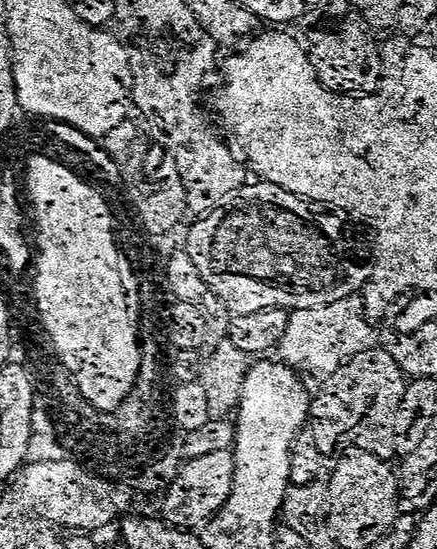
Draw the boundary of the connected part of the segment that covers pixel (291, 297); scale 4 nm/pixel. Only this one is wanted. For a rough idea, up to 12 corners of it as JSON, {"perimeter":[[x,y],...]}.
{"perimeter":[[264,182],[187,251],[234,317],[349,300],[375,244]]}

